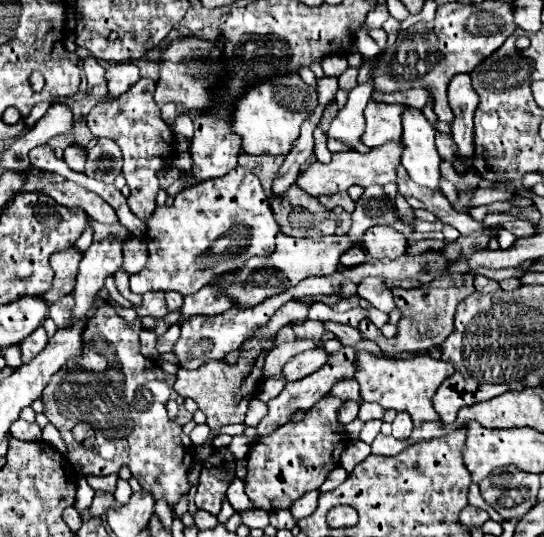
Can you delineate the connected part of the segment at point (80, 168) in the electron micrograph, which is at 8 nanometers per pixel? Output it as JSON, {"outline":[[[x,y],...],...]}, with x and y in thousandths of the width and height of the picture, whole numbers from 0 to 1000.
{"outline":[[[125,270],[118,277],[118,300],[125,304],[129,315],[143,318],[143,322],[154,322],[154,304],[158,304],[158,285],[154,277],[140,274],[140,270]]]}

